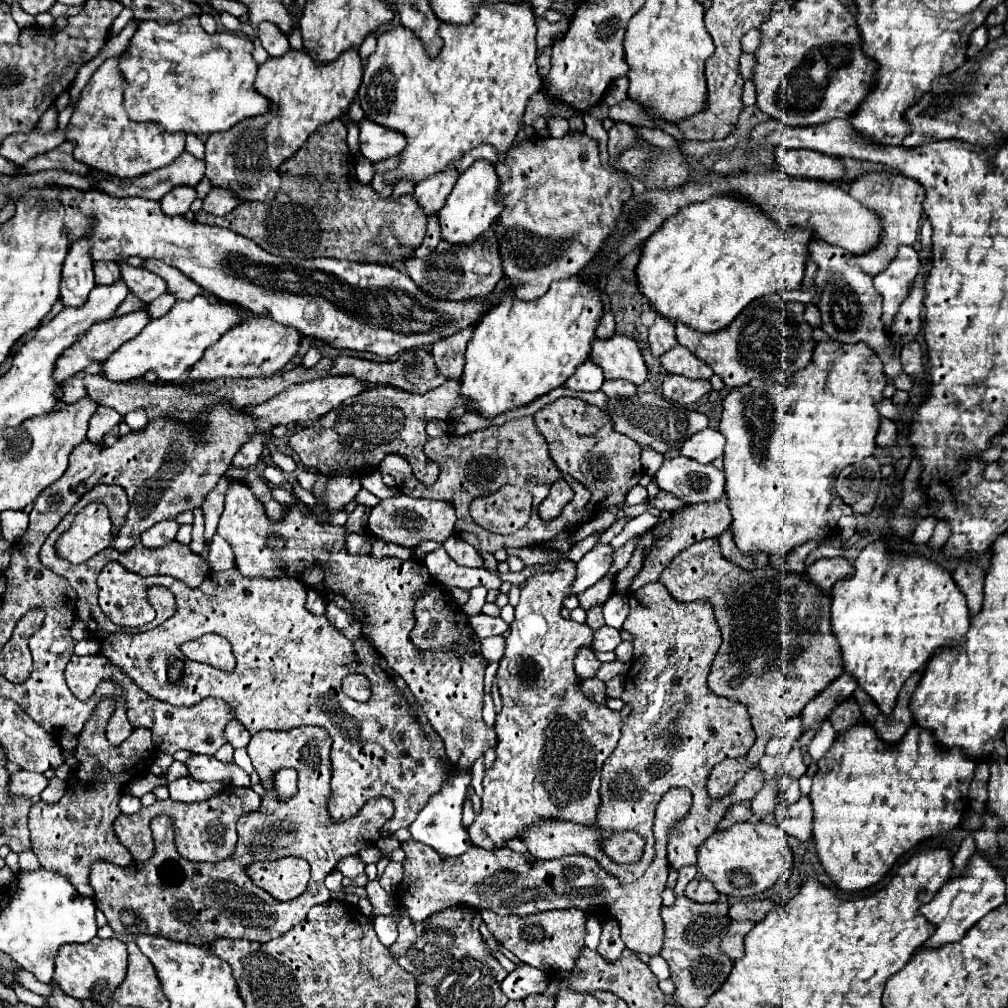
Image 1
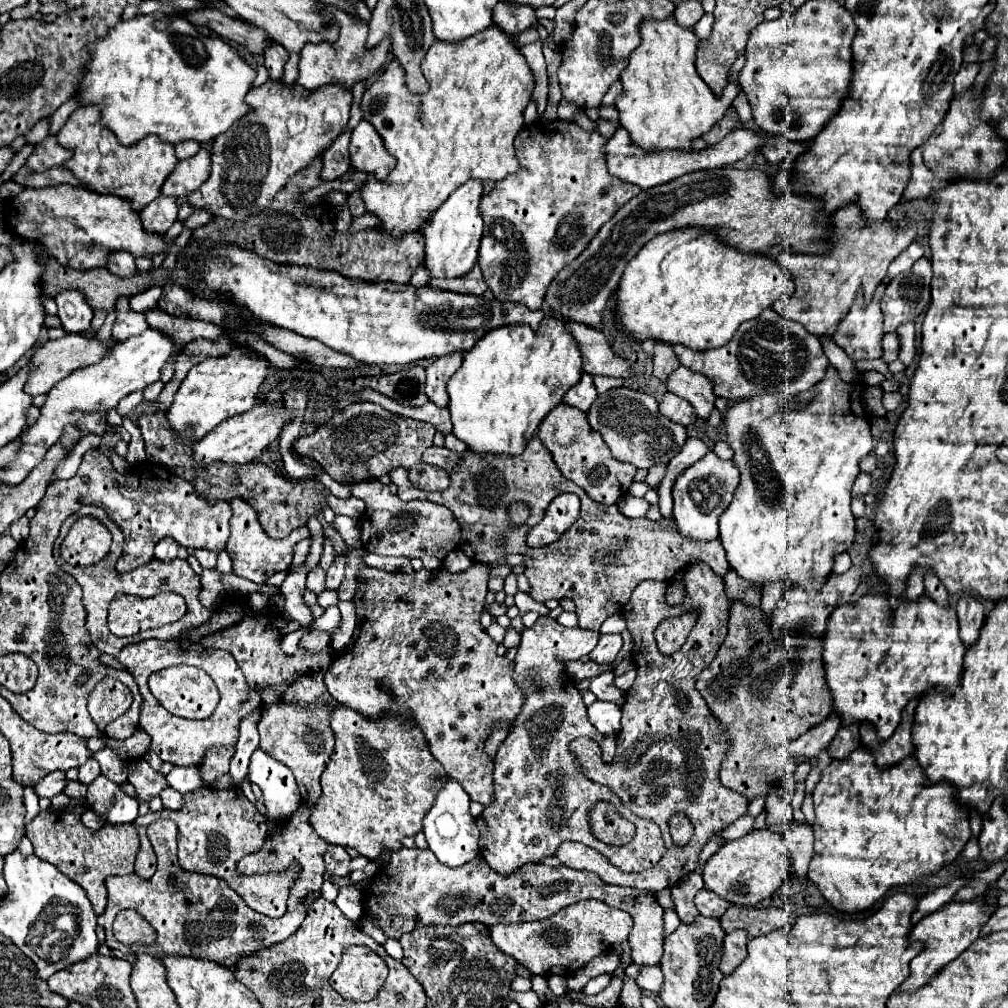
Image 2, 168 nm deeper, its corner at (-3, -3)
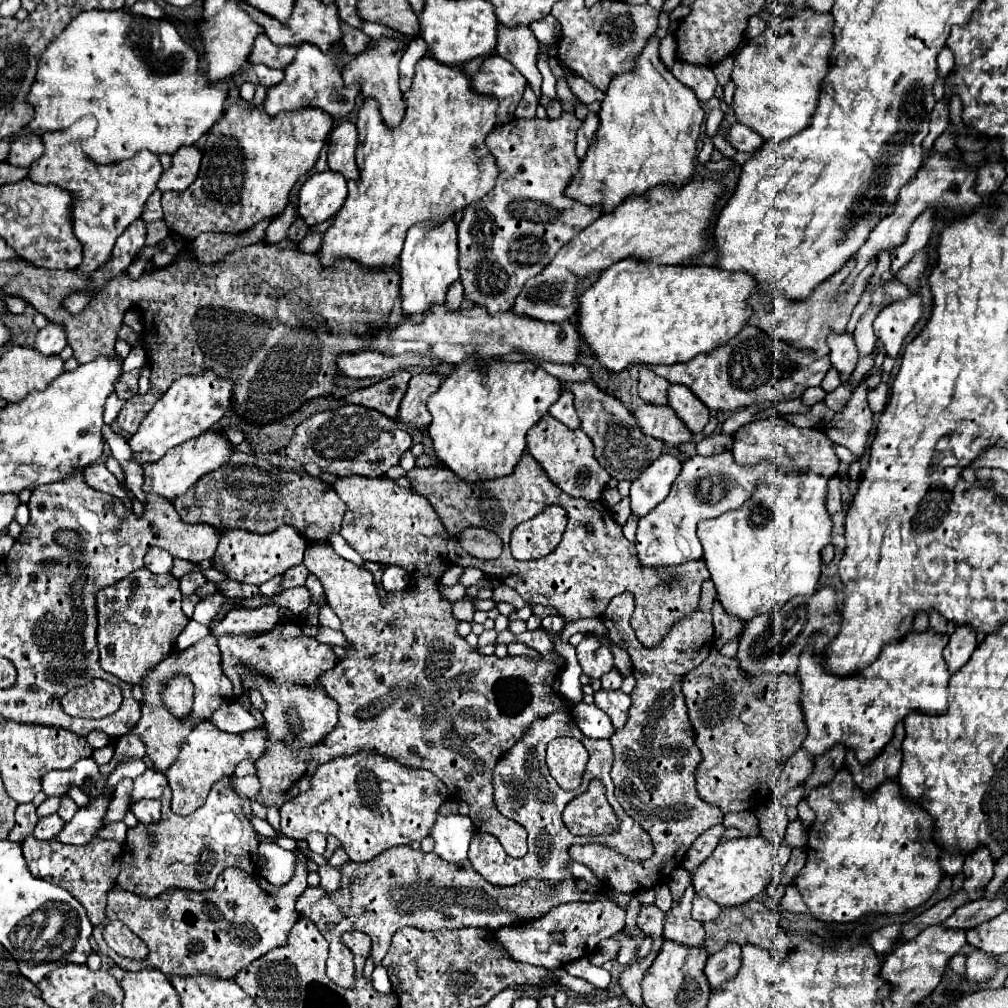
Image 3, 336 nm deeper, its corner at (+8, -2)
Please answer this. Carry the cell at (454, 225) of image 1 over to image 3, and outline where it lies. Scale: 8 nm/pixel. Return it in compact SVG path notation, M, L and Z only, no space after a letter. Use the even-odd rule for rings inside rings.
M446 220L442 226L416 224L408 230L404 250L400 256L400 300L402 314L414 322L422 322L424 314L436 306L444 304L446 290L458 280L458 236L454 220Z

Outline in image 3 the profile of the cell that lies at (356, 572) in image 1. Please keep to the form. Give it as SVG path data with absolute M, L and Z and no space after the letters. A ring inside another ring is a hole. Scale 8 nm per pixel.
M280 526L274 532L264 534L264 536L252 534L248 530L226 530L220 536L220 544L214 554L214 560L222 562L224 574L228 578L254 584L254 586L262 586L274 576L300 564L307 546L307 542L304 542L304 538L300 538L300 534L296 534L292 526Z

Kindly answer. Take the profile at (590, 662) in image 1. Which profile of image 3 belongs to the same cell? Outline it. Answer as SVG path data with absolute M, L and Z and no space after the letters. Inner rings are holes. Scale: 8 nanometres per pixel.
M598 690L594 694L594 700L596 700L596 706L608 714L614 730L624 728L628 710L632 706L630 694L624 694L622 690Z

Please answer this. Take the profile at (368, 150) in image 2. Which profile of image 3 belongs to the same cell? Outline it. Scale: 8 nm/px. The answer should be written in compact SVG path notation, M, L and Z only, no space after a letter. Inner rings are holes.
M340 122L328 134L328 168L340 172L346 180L358 182L360 172L356 166L356 144L358 144L358 130L352 122Z

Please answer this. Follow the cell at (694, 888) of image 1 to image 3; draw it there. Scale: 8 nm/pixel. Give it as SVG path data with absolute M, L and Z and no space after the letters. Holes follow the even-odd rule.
M696 896L692 902L692 918L696 918L698 922L710 922L720 914L720 906L704 896Z

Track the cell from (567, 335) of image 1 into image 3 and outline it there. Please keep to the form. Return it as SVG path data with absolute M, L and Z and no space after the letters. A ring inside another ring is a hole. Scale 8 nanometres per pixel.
M468 360L468 362L462 362L456 366L456 370L442 382L440 390L436 394L430 396L428 400L428 410L432 414L432 424L428 428L428 434L432 438L432 446L434 446L434 454L438 456L438 460L448 466L448 470L452 470L462 482L482 482L486 478L500 478L500 476L508 476L512 474L512 470L516 468L516 464L520 462L524 450L526 450L526 432L548 412L548 408L558 400L560 396L560 382L558 378L550 376L548 372L544 372L540 366L532 364L532 362L516 362L516 364L508 364L508 362L496 362L496 360L484 360L488 364L486 370L476 370L476 360Z

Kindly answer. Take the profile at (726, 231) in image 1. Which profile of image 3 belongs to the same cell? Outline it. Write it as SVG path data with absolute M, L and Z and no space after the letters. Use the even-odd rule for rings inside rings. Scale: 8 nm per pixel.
M634 258L616 262L600 274L600 278L580 296L578 334L588 344L596 360L610 372L618 374L630 366L646 364L678 364L698 354L708 354L734 338L750 316L748 296L756 280L746 272L728 272L714 266L646 266Z

